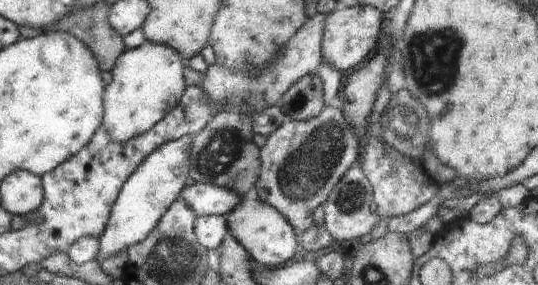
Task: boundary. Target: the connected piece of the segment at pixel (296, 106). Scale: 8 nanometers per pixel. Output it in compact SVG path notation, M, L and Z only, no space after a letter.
M316 74L299 79L282 97L280 109L290 120L317 118L323 110L323 83Z

